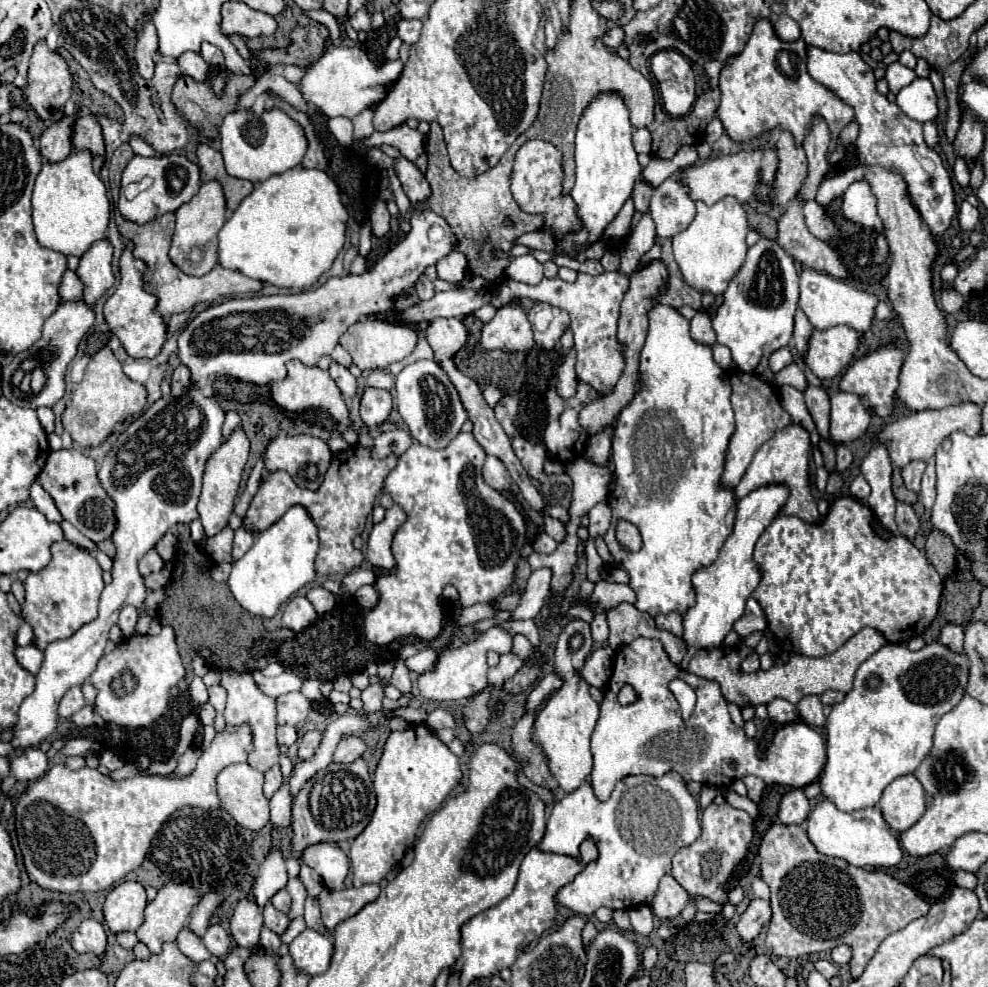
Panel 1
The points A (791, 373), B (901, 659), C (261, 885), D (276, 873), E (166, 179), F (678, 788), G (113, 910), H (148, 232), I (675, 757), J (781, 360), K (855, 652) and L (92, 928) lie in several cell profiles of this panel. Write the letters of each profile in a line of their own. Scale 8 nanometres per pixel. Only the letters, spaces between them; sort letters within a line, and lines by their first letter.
A
B
C D
E
F
G
H
I
J
K
L

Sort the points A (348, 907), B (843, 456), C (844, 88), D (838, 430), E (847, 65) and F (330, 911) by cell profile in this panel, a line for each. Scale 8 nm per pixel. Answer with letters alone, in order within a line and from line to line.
A F
B
C E
D

